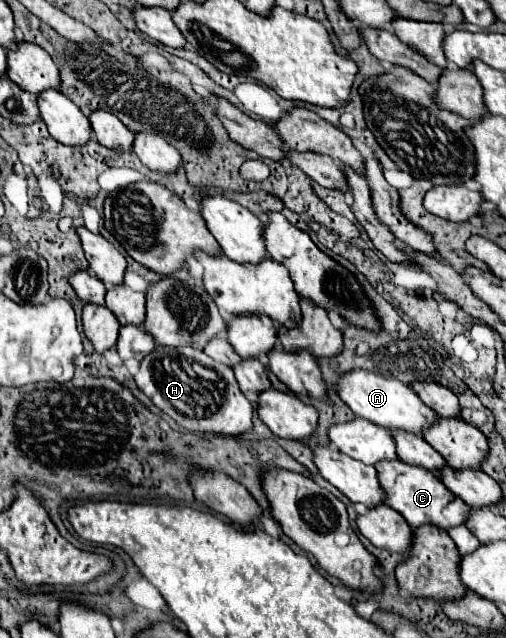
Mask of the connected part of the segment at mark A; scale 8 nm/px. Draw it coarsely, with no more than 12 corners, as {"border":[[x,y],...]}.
{"border":[[365,369],[335,391],[357,417],[421,433],[437,415],[409,385]]}

